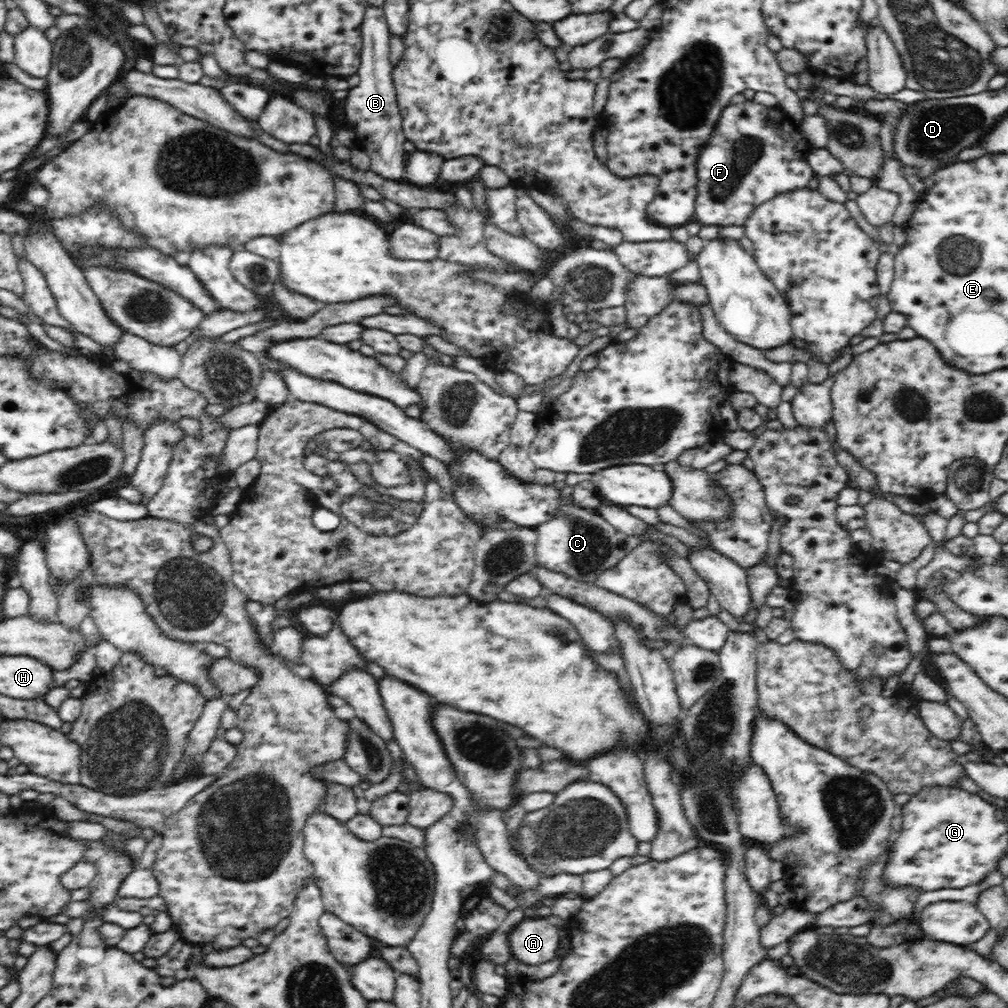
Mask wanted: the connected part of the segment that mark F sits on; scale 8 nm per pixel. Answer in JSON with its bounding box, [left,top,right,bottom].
[694,100,815,226]

